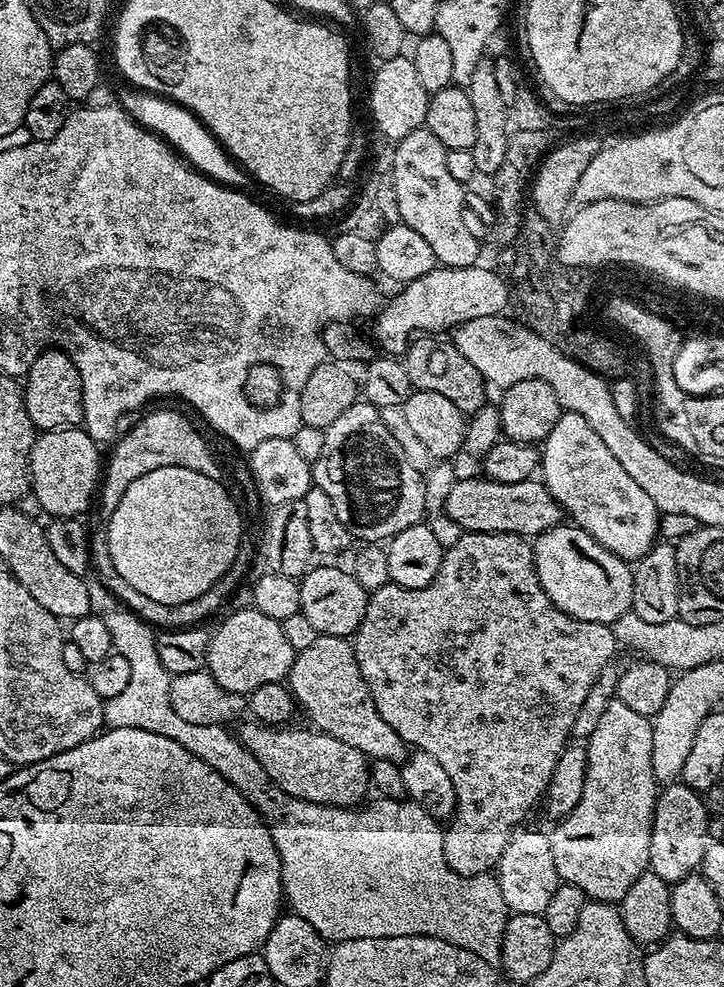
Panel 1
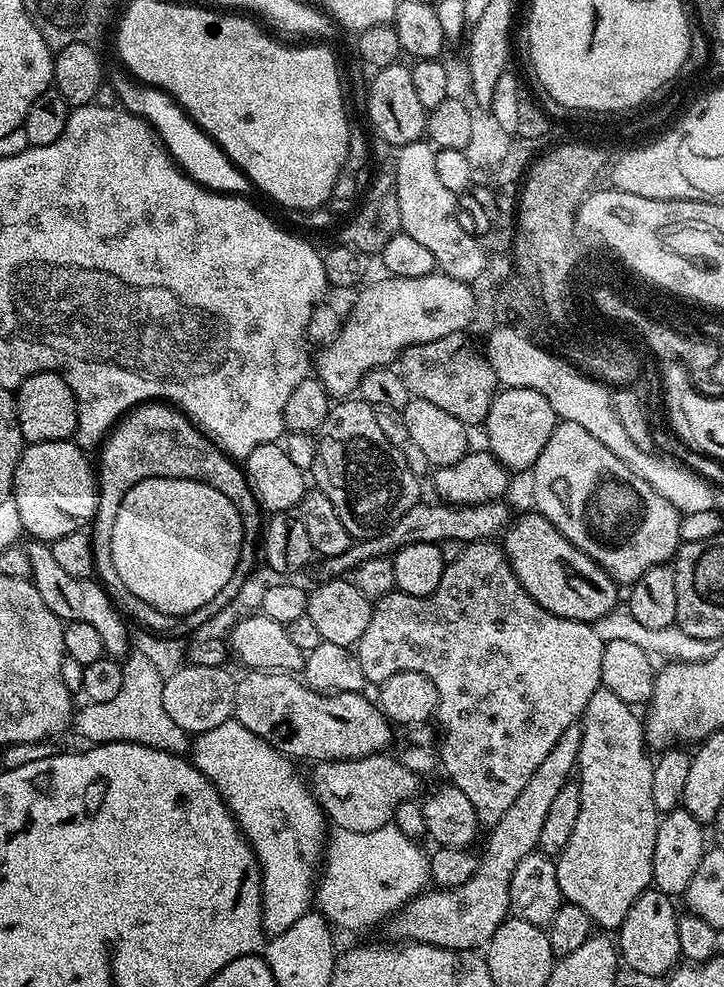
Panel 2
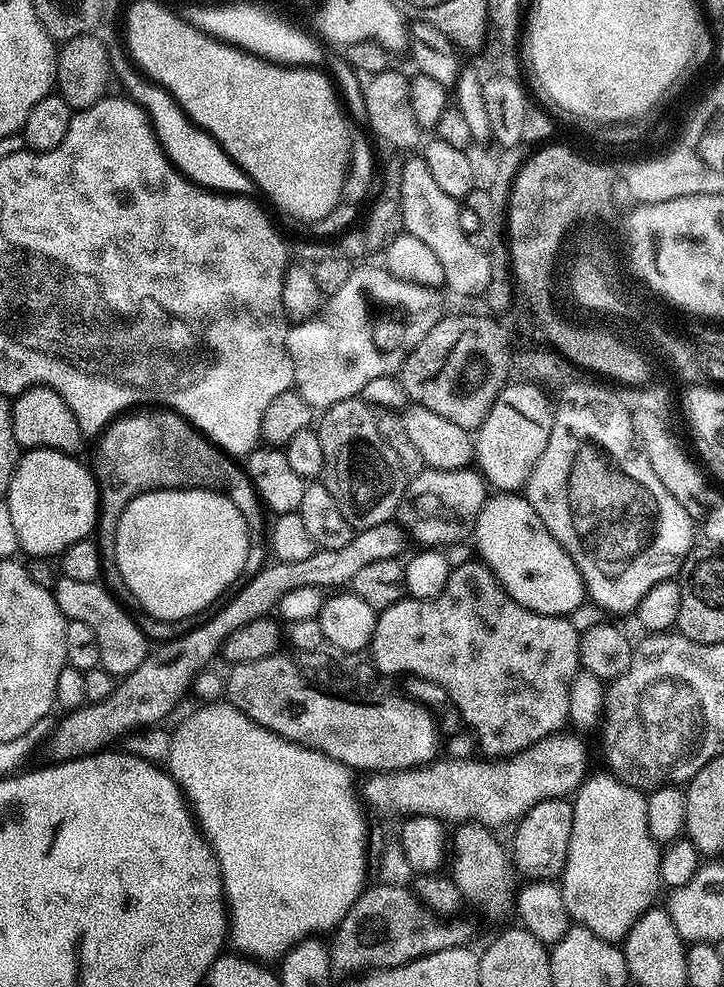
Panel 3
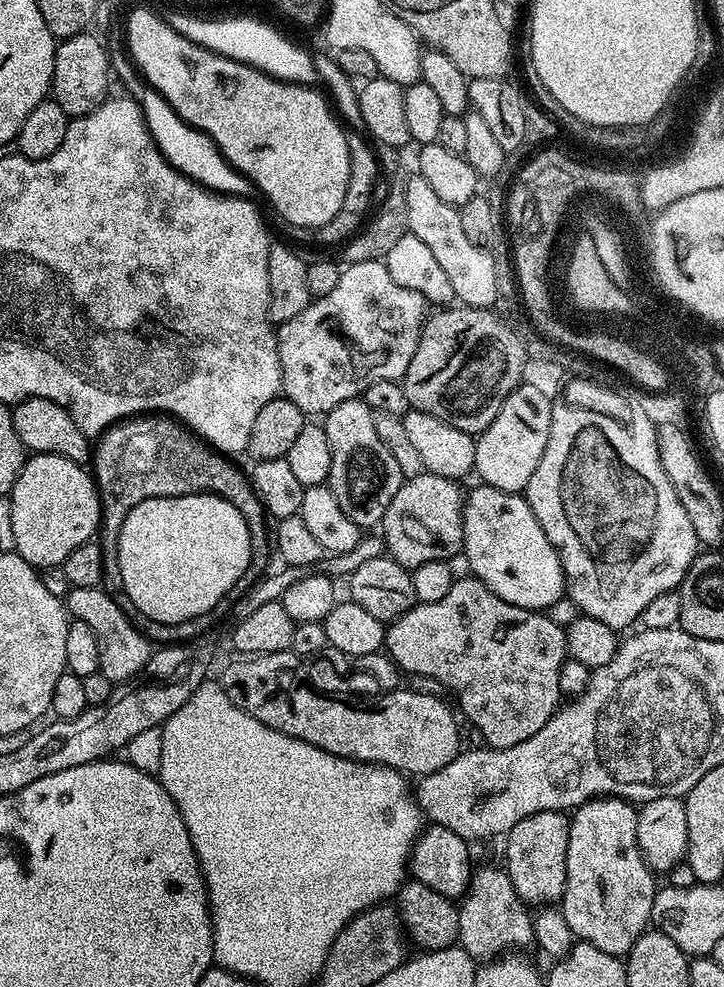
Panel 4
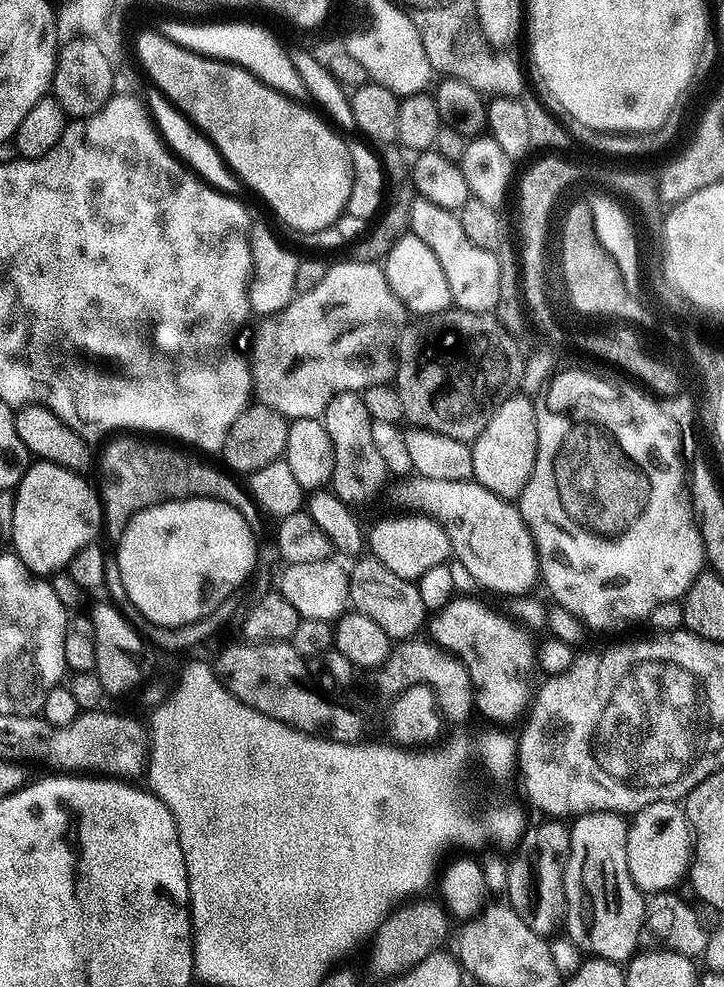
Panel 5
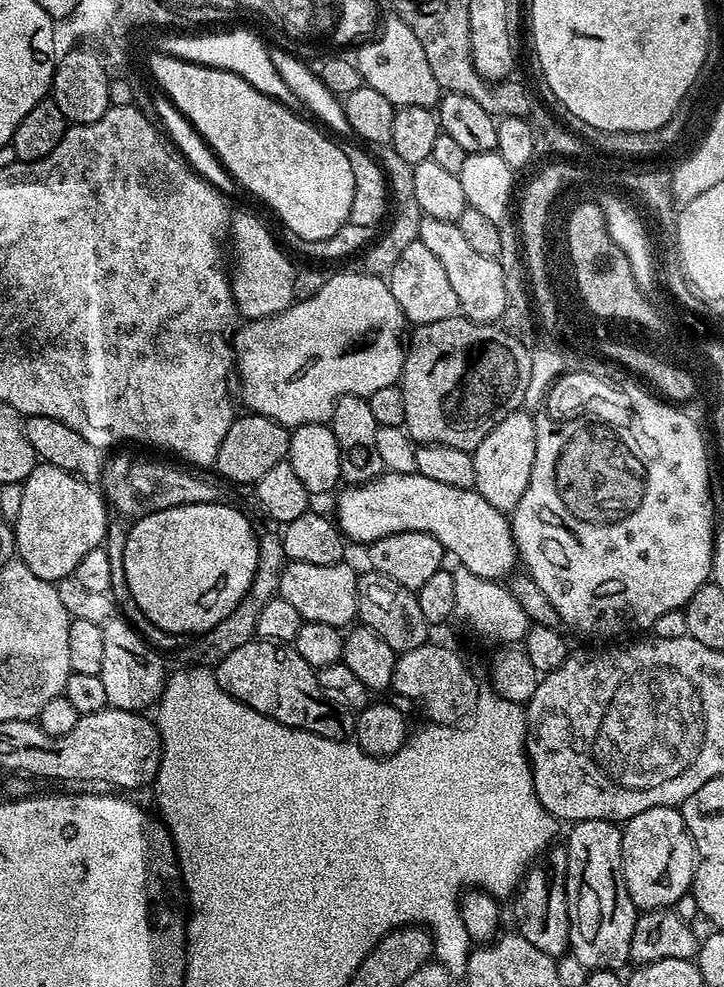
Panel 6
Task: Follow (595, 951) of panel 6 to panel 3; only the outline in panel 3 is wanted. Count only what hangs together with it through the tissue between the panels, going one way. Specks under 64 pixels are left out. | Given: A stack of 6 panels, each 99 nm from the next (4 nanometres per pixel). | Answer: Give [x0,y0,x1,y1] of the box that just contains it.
[558,771,662,942]

